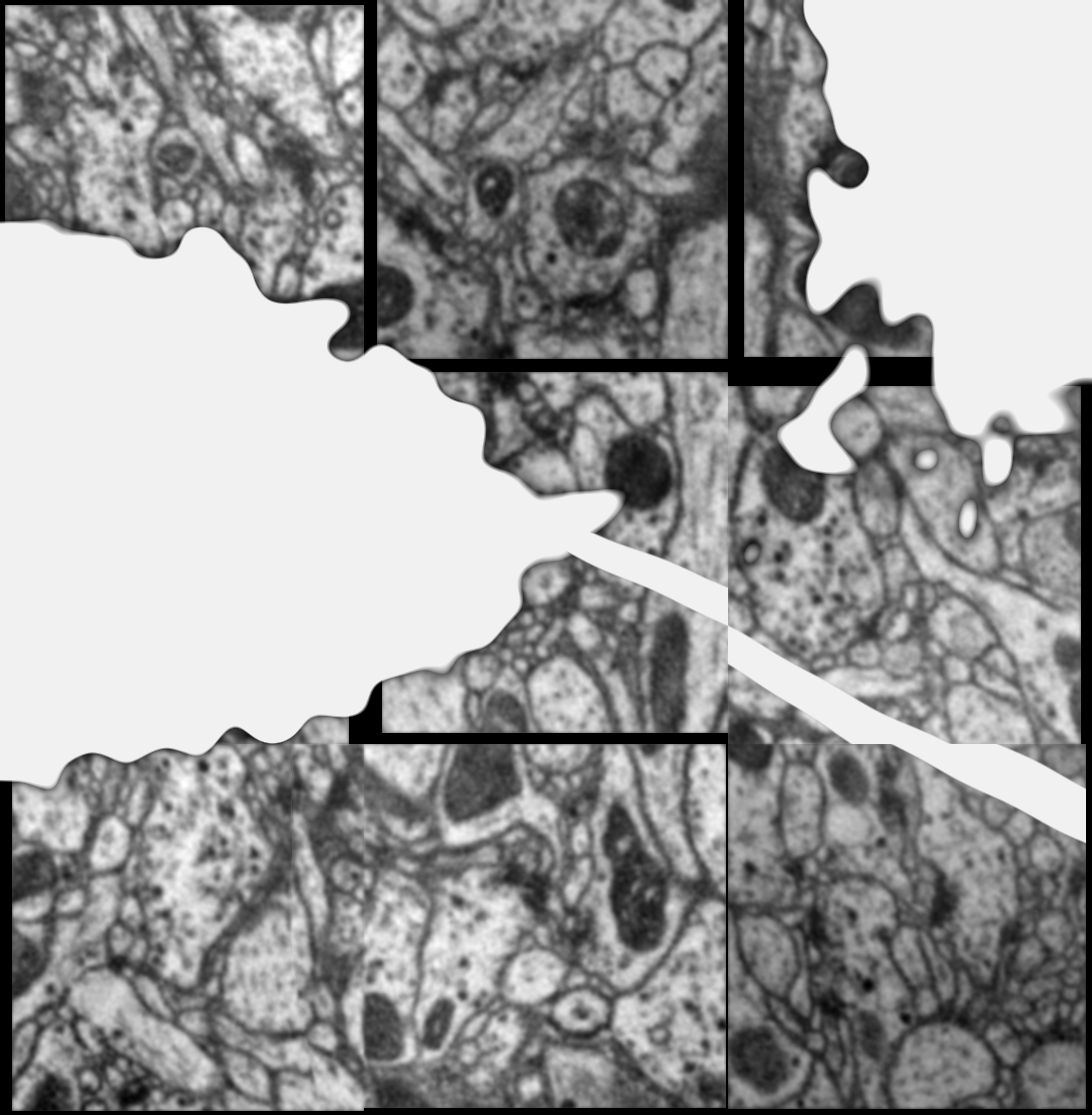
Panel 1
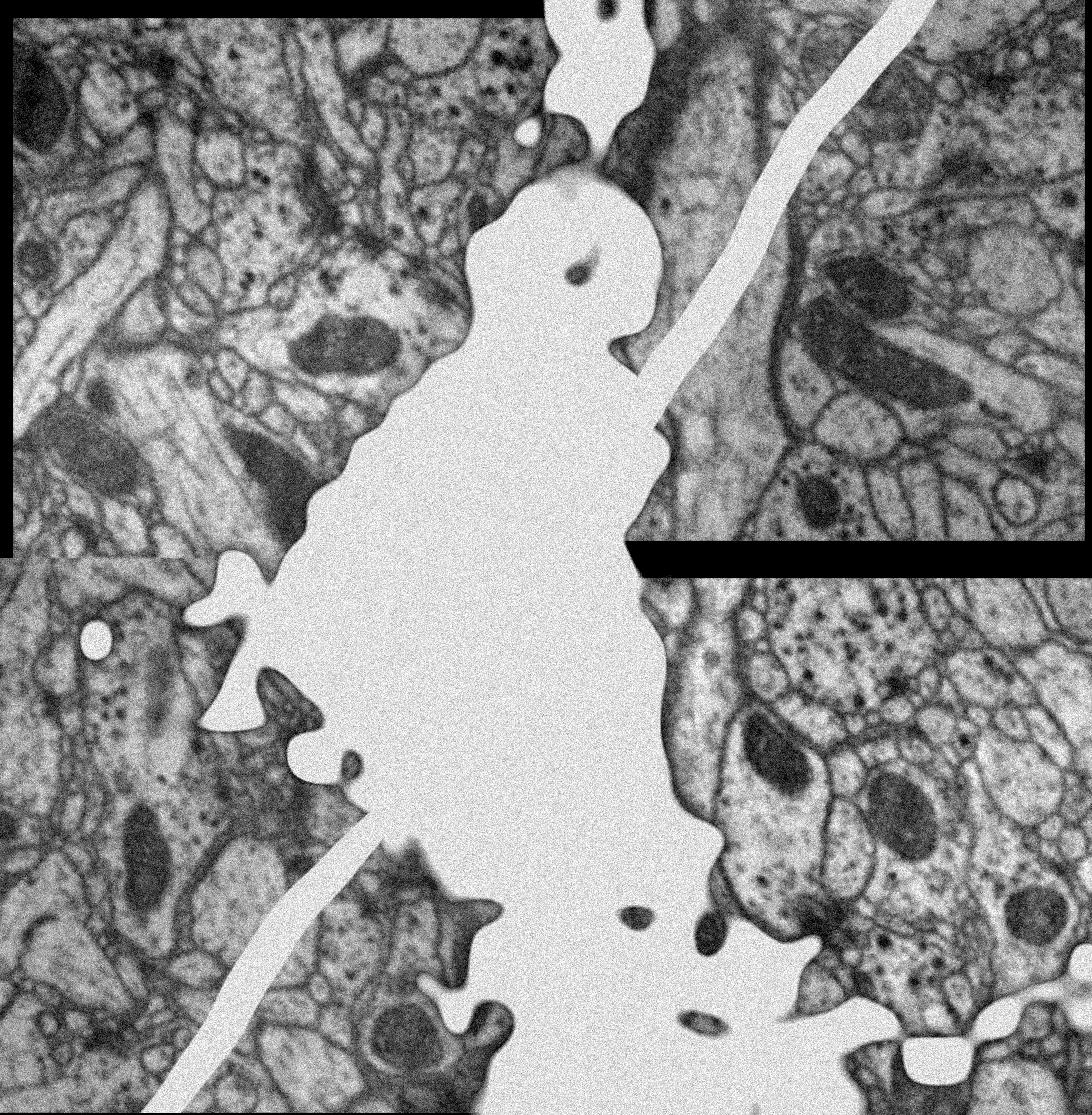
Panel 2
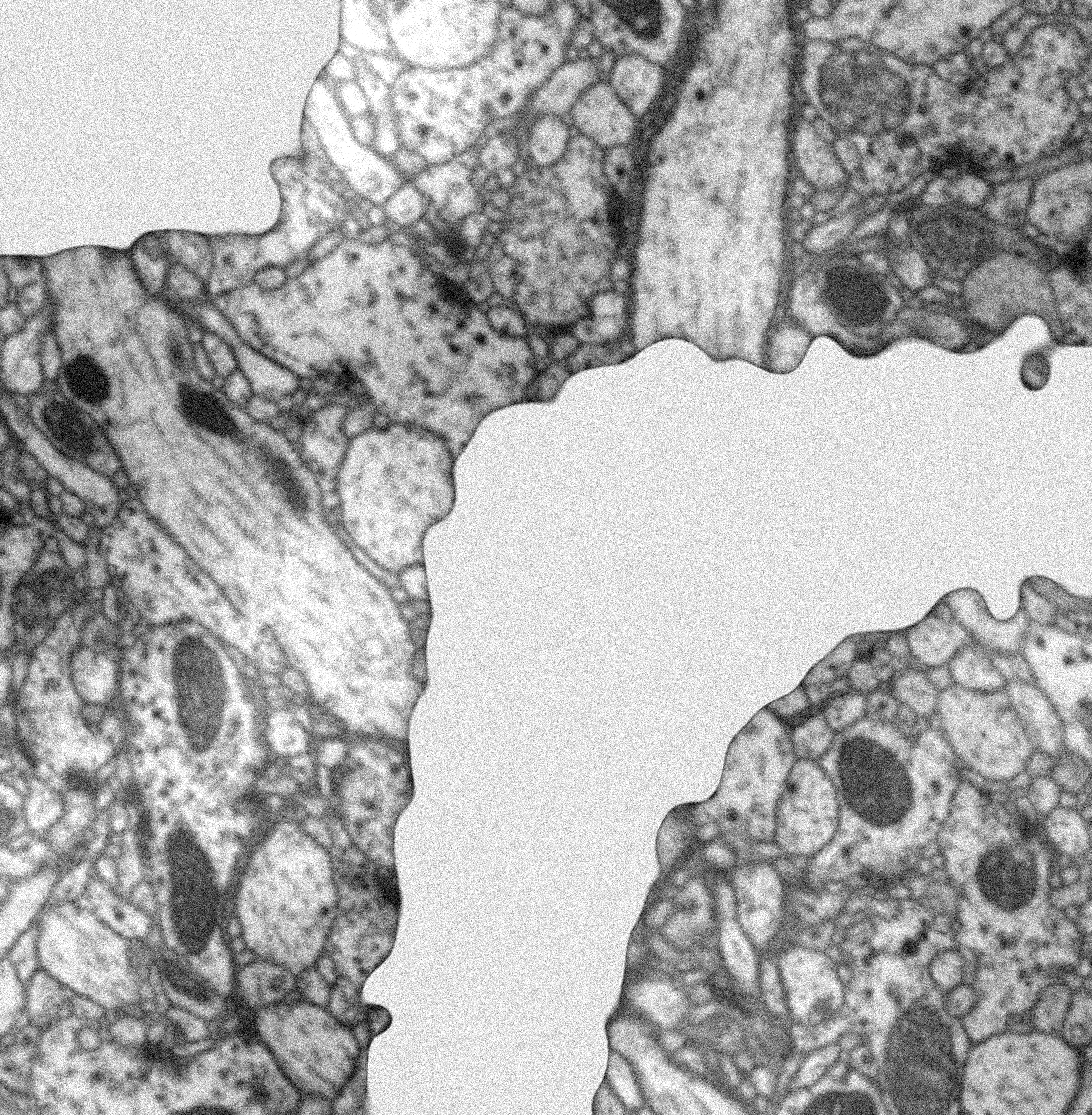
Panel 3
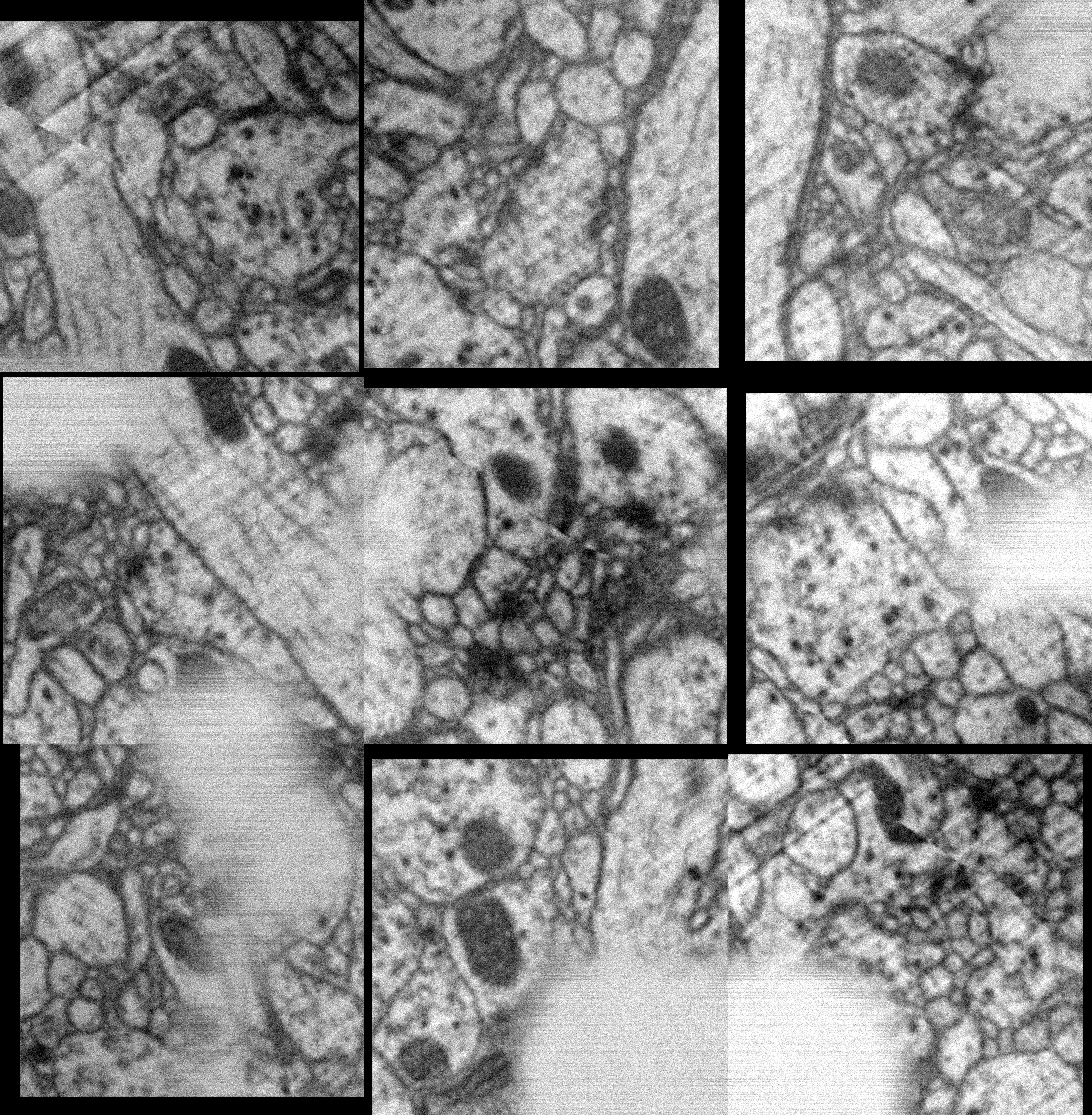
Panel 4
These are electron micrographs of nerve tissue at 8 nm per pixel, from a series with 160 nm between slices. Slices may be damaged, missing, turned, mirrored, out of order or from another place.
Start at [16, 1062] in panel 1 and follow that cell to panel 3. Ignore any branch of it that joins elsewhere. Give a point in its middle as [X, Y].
[45, 997]

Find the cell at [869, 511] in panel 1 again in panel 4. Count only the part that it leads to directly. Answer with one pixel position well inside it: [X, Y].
[916, 518]

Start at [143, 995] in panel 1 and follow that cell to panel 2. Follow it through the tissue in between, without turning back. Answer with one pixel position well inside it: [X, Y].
[130, 970]

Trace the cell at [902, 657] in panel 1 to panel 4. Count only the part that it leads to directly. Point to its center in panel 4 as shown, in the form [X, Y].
[943, 717]

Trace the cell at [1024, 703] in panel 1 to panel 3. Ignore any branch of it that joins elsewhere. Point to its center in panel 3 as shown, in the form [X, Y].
[971, 667]

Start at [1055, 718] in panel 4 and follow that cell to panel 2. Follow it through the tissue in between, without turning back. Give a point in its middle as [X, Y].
[1046, 734]

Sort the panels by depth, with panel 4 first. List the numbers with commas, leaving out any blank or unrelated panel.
4, 3, 2, 1

